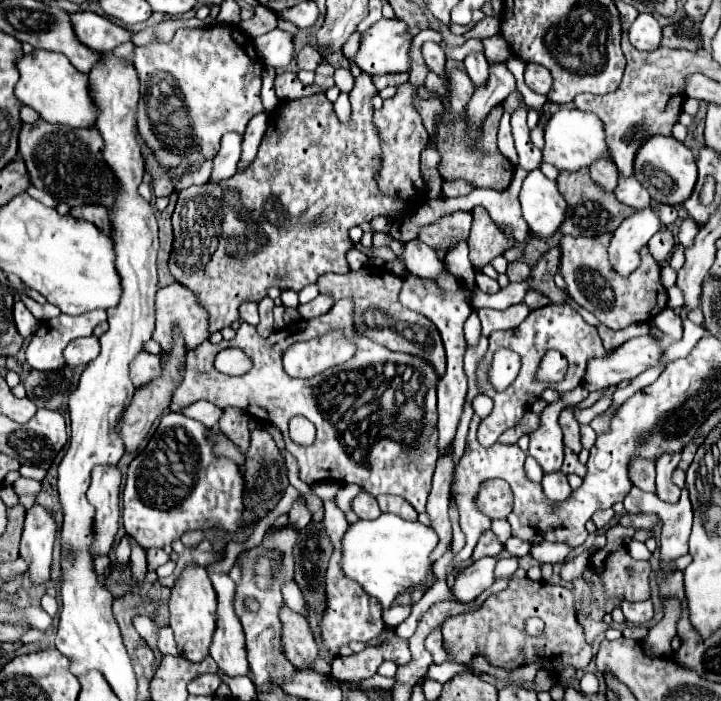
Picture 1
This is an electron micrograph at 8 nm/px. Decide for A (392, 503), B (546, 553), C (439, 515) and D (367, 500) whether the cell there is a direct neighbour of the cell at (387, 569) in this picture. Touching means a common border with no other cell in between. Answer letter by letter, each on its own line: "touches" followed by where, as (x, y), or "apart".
A: touches (399, 516)
B: apart
C: touches (436, 544)
D: touches (371, 519)

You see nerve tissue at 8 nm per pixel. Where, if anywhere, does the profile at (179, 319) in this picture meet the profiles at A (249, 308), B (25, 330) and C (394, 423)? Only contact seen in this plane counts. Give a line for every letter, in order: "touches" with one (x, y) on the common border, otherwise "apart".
A: apart
B: apart
C: touches (197, 347)

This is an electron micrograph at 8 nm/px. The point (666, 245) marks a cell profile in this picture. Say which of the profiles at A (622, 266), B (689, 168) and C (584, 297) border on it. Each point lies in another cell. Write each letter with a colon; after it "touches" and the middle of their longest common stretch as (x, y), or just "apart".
A: touches (652, 236)
B: apart
C: touches (652, 255)

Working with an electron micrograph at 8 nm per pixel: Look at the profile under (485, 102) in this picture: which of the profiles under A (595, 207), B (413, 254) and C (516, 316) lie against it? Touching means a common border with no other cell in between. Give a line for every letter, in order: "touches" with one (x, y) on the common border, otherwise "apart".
A: apart
B: apart
C: apart

